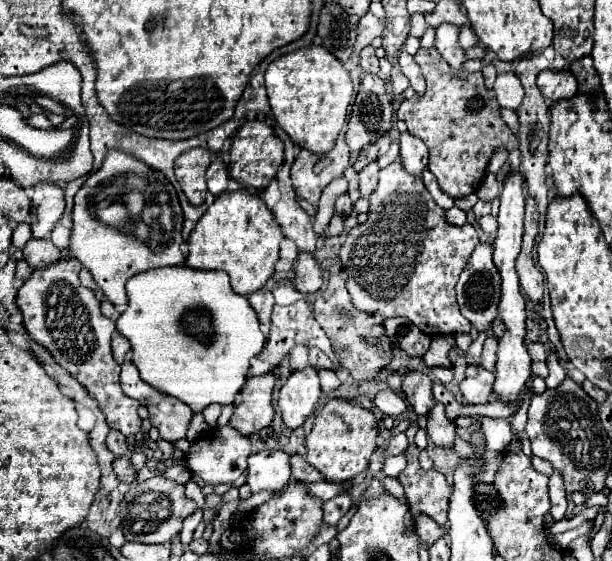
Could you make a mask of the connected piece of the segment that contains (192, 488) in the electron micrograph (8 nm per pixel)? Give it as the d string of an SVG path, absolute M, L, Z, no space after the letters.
M189 480L189 482L187 482L187 496L189 496L197 506L199 506L199 510L201 510L201 512L205 510L205 494L201 492L201 488L199 488L193 480Z

